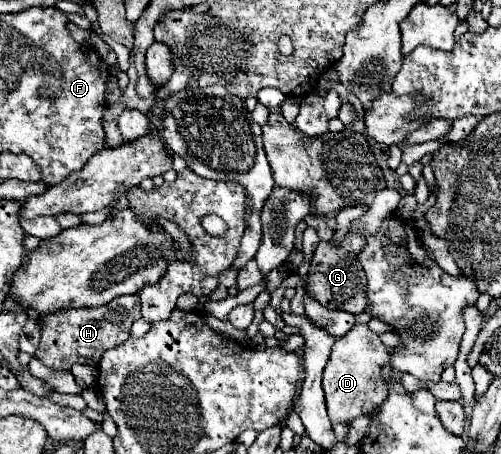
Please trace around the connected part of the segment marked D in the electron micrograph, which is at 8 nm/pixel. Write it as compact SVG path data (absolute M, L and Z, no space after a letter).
M355 324L343 338L335 340L323 372L325 404L331 424L349 424L361 414L373 412L385 402L387 384L381 380L381 366L389 362L389 350L367 324Z

